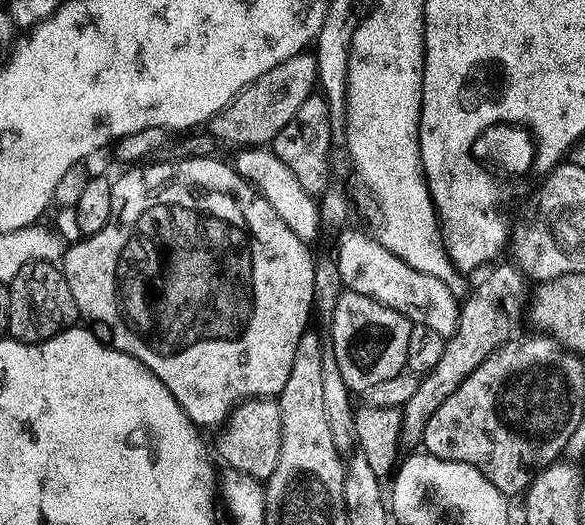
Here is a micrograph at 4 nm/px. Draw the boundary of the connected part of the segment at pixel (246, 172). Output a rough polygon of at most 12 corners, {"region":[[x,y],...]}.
{"region":[[262,146],[239,149],[233,167],[310,244],[319,203]]}

